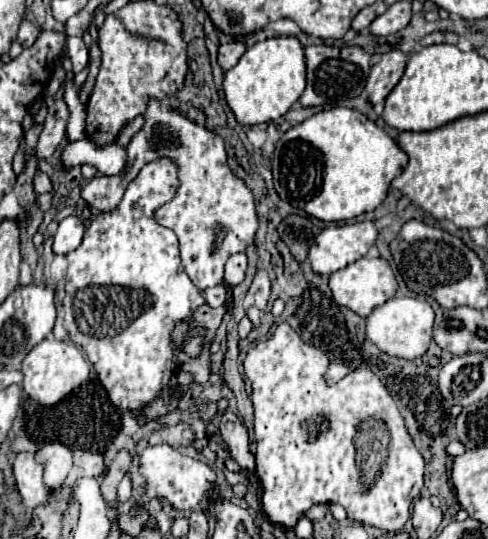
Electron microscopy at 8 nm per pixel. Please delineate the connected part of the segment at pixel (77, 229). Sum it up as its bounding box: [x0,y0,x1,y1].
[54,216,84,254]

